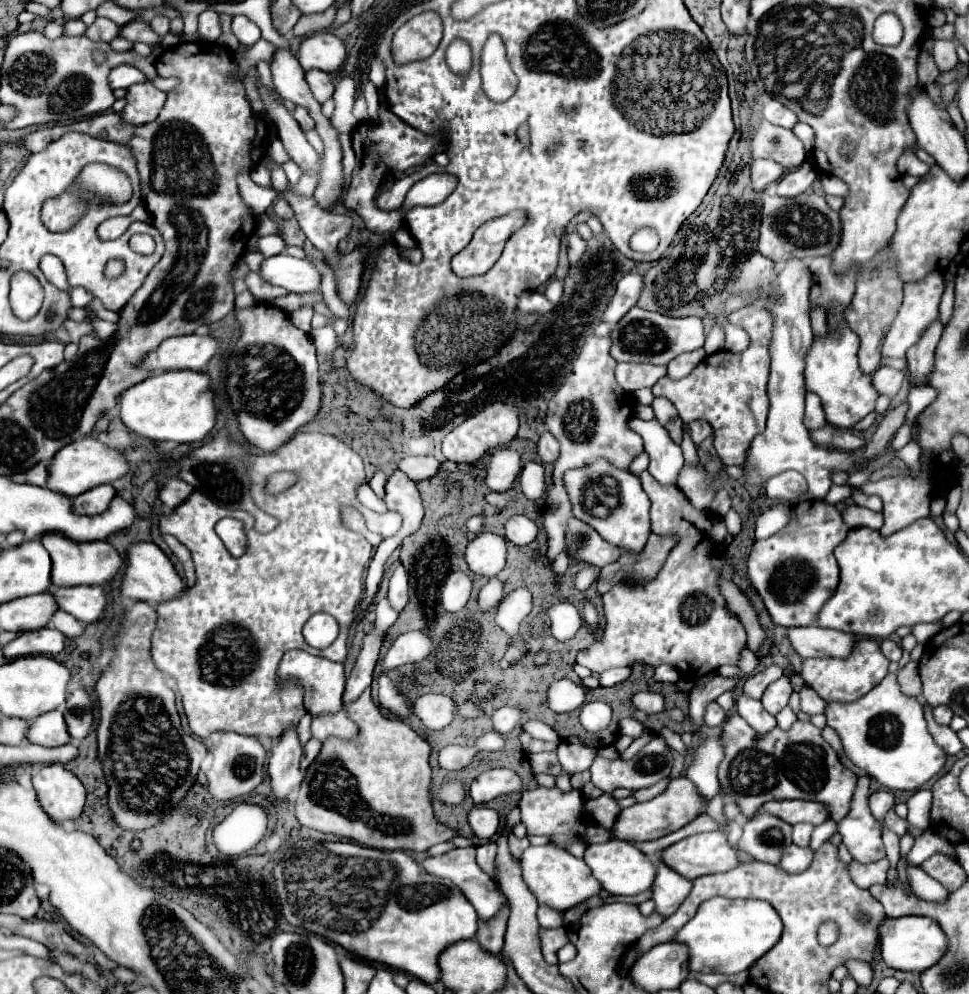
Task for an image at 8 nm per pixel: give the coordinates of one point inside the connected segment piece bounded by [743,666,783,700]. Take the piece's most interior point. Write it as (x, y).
(755, 685)

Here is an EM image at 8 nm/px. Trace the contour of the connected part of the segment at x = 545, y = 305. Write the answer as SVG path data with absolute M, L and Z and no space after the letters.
M525 292L522 294L518 309L525 313L538 313L544 315L554 311L554 306L543 293L539 292Z

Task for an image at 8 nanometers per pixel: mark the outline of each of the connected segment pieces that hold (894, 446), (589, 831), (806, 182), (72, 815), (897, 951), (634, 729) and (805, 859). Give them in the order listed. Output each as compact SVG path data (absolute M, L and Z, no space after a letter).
M901 426L901 430L893 436L889 448L891 448L891 450L901 450L907 442L909 442L909 426Z
M535 788L525 790L523 798L519 802L521 808L521 822L527 828L527 836L549 836L555 844L571 844L571 842L583 842L583 844L597 844L607 842L609 832L603 826L595 826L591 818L583 812L583 794L579 790L561 792L559 788Z
M803 162L801 168L797 170L789 170L787 176L783 176L777 184L777 196L783 198L795 198L799 194L803 194L813 180L817 178L817 168L811 162Z
M61 764L43 766L33 776L33 788L43 812L53 822L73 822L81 816L87 790L81 780Z
M901 916L901 918L885 918L883 924L877 930L879 934L879 950L881 960L895 970L925 970L927 966L933 966L947 948L947 938L943 930L925 916Z
M623 718L619 722L619 730L621 730L621 734L627 734L631 738L637 738L643 732L643 724L637 722L635 718Z
M791 844L785 848L777 868L785 870L787 874L797 874L797 872L803 872L811 864L811 858L813 858L813 852L809 848L801 848L801 846Z

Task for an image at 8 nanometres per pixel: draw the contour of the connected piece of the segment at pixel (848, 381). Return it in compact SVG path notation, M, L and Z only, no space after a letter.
M843 326L841 332L829 332L823 340L815 340L805 358L805 388L821 398L827 422L839 428L853 428L863 416L873 412L879 396L871 386L871 374L861 374L857 366L857 348L859 338Z

